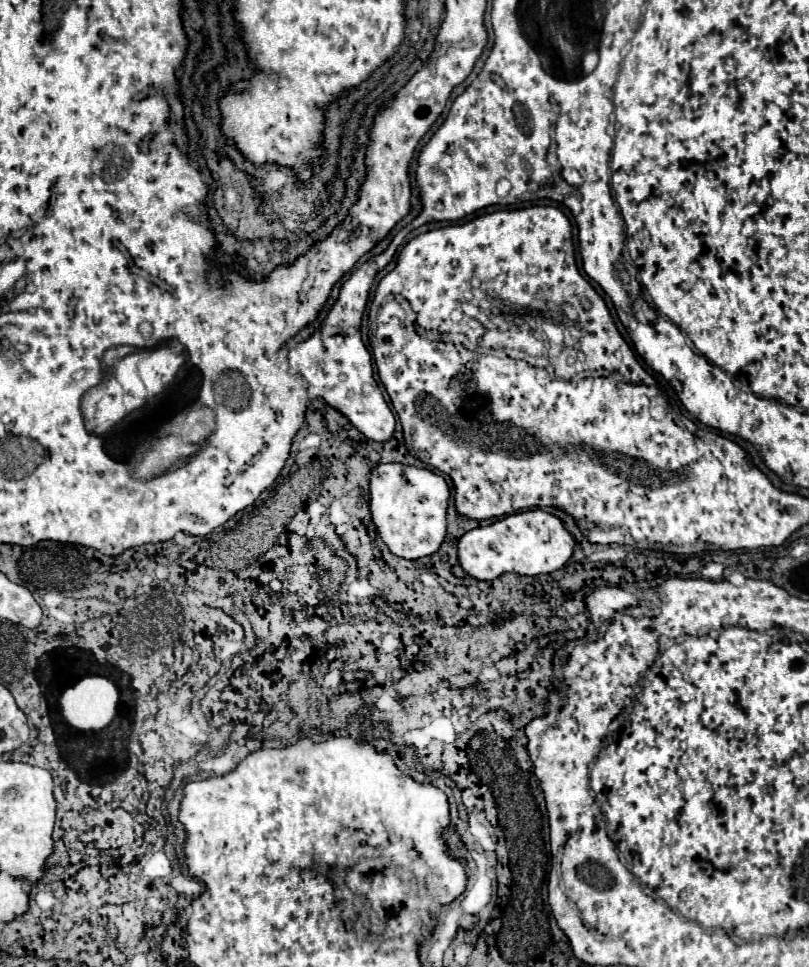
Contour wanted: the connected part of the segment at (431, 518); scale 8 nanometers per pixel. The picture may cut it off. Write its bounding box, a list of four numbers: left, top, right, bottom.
[370,463,450,559]

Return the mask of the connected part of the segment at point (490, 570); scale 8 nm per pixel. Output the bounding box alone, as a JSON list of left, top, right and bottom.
[470,509,576,581]

